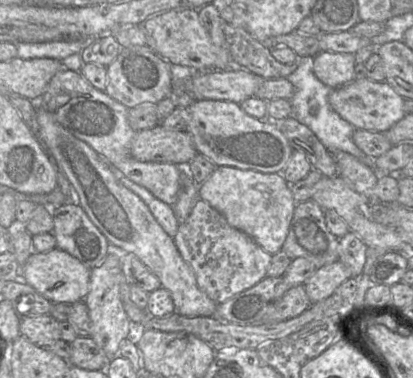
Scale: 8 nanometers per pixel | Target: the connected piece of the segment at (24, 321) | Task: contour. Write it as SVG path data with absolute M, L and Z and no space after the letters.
M50 314L21 318L19 330L21 336L42 348L60 339L59 321Z

